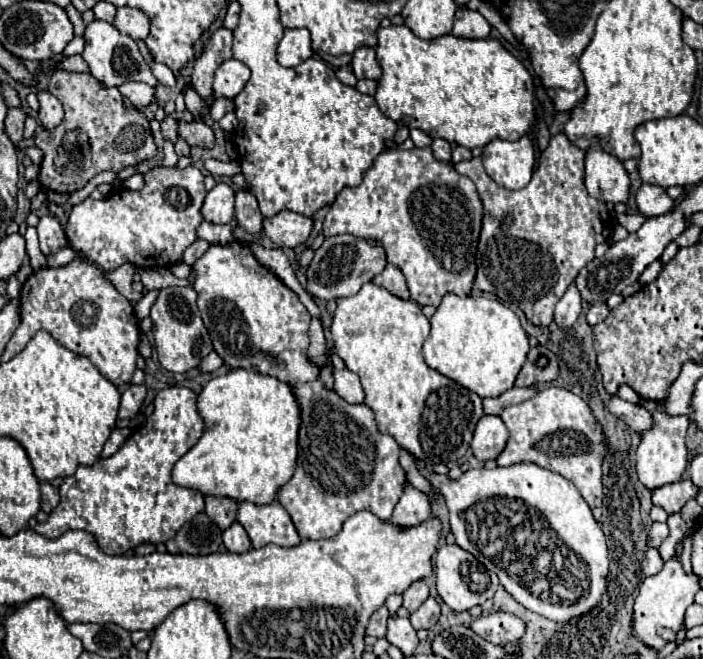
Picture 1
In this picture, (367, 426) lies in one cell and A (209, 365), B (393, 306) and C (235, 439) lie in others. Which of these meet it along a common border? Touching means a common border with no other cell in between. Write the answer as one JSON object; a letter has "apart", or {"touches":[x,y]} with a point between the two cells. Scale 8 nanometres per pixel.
{"A":{"touches":[219,356]},"B":{"touches":[380,429]},"C":{"touches":[300,414]}}

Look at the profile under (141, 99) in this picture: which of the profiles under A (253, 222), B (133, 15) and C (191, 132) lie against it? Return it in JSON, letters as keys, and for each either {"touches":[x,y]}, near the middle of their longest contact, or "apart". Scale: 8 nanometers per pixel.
{"A":"apart","B":"apart","C":"apart"}

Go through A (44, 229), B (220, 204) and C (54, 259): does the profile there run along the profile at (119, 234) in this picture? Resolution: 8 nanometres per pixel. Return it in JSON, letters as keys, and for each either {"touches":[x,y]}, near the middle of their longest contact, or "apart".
{"A":{"touches":[65,235]},"B":{"touches":[202,205]},"C":{"touches":[74,250]}}

